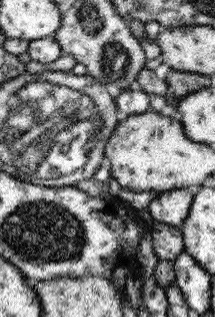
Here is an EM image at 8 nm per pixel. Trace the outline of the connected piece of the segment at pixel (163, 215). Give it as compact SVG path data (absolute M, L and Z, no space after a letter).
M187 188L168 190L159 193L147 211L154 222L179 228L187 217L191 201L192 196Z

